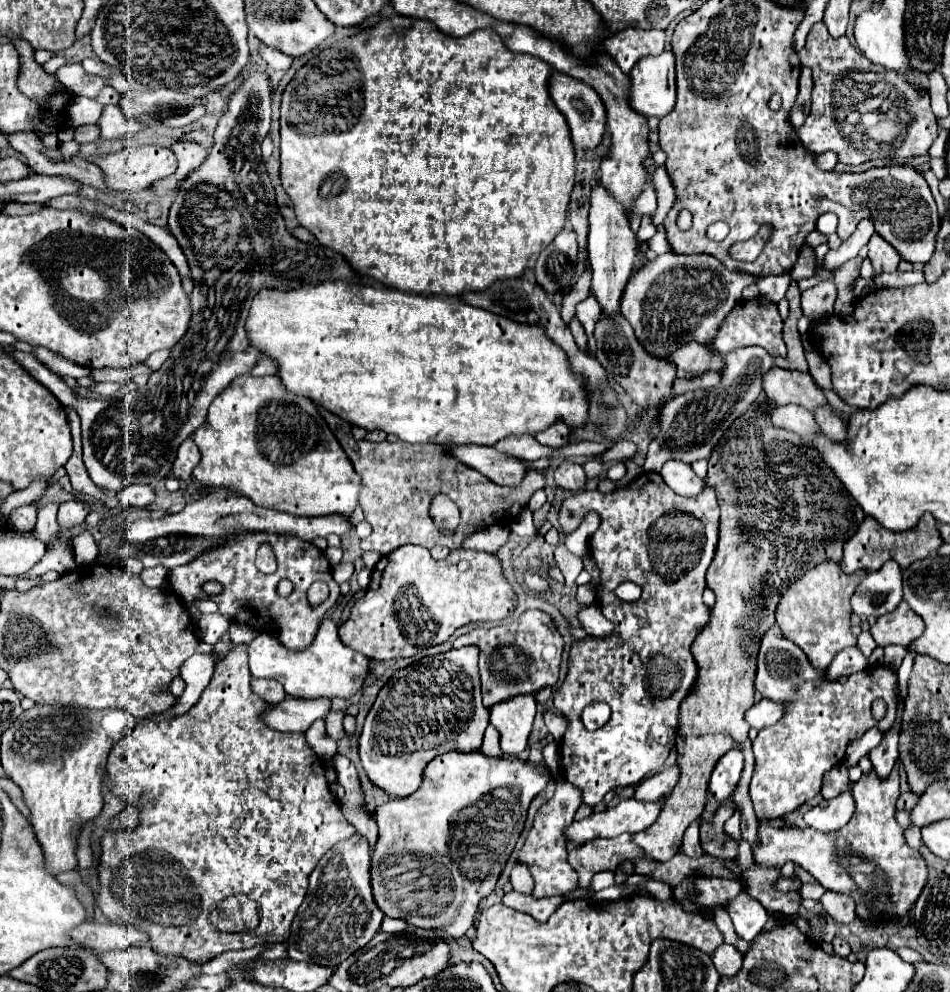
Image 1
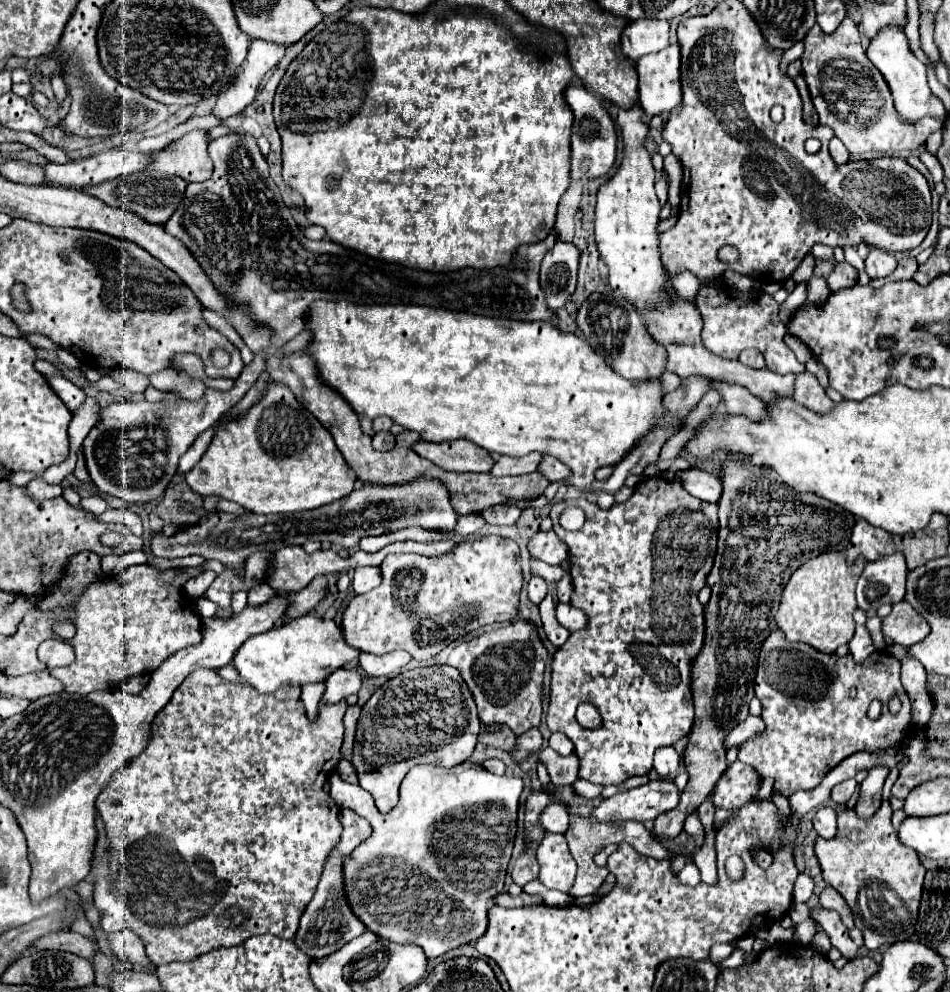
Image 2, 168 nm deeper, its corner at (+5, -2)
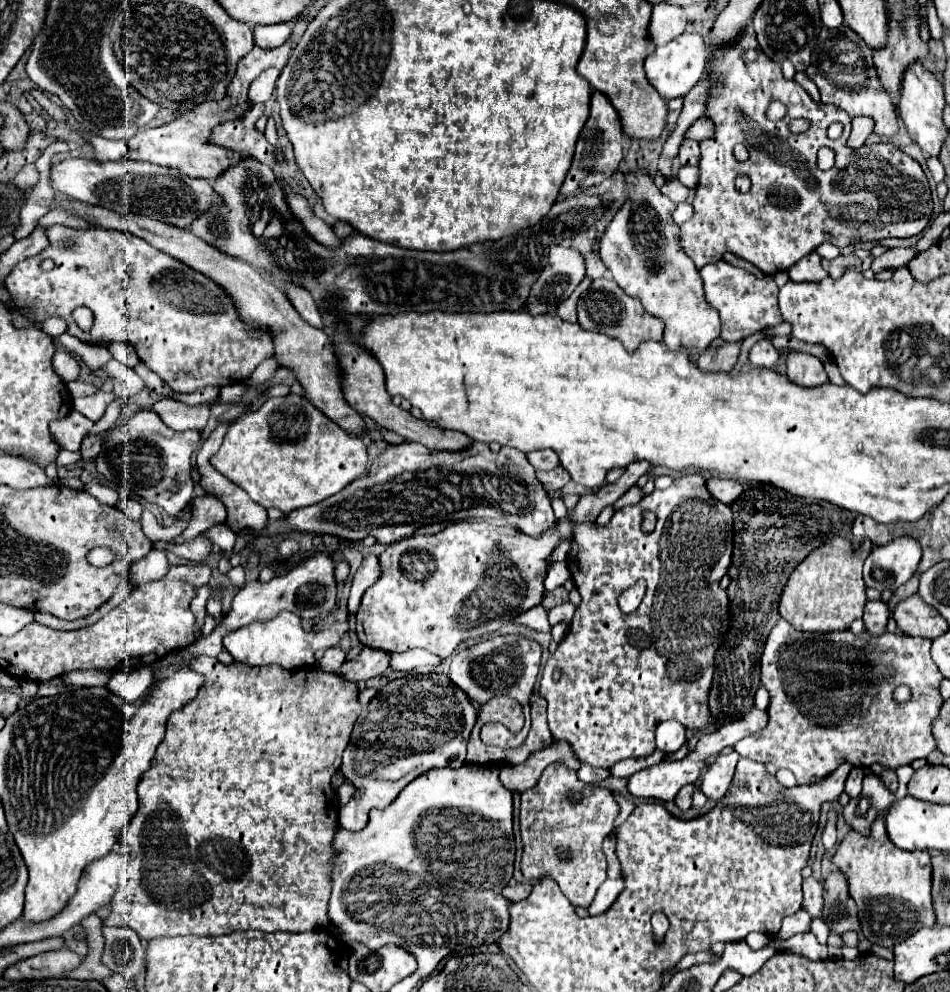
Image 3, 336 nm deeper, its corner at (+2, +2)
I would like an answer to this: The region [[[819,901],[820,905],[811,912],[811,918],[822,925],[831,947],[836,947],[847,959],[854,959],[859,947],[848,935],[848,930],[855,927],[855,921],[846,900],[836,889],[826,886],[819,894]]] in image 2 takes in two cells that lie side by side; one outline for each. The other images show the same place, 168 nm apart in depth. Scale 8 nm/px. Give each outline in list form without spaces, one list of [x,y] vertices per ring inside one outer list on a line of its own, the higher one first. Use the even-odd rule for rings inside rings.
[[[831,886],[824,887],[822,893],[819,894],[819,901],[819,906],[836,912],[840,916],[840,920],[842,920],[844,926],[849,930],[855,927],[855,921],[846,900],[842,898],[842,895],[836,889],[833,889]]]
[[[819,906],[811,912],[811,918],[822,925],[822,929],[824,929],[829,938],[831,947],[836,947],[842,956],[850,960],[858,955],[859,947],[850,939],[848,935],[849,929],[844,926],[836,912]]]

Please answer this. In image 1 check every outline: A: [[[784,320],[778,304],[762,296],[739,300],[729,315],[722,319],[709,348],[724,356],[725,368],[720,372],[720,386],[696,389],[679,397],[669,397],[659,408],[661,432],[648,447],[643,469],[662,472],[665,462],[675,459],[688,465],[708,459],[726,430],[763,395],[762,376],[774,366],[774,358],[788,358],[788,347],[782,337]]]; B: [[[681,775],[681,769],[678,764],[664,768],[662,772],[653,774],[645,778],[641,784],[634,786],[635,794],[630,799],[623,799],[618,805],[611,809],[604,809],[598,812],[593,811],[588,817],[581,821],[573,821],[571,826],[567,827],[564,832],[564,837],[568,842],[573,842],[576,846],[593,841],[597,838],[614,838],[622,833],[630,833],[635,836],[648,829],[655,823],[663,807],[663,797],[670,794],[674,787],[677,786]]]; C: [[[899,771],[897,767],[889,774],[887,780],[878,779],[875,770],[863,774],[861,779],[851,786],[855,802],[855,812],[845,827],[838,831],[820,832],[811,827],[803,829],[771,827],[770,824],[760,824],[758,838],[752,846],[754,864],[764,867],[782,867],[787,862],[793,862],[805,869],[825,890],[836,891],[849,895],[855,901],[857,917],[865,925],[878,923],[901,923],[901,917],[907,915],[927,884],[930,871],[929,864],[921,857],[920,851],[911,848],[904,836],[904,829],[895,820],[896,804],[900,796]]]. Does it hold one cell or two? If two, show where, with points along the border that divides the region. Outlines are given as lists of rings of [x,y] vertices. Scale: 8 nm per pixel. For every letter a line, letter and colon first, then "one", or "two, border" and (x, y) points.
A: two, border (723, 355), (730, 350), (740, 347), (758, 345), (762, 346), (774, 357)
B: two, border (633, 797), (645, 800), (661, 800)
C: one

